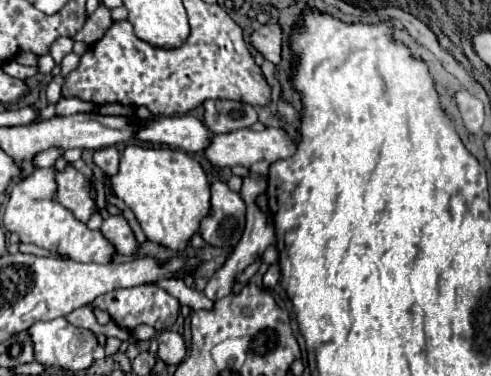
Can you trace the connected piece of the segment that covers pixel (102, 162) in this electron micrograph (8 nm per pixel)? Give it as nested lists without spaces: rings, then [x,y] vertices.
[[[106,147],[98,149],[94,153],[94,163],[104,171],[104,175],[112,177],[118,173],[118,163],[120,163],[120,153],[116,147]]]

